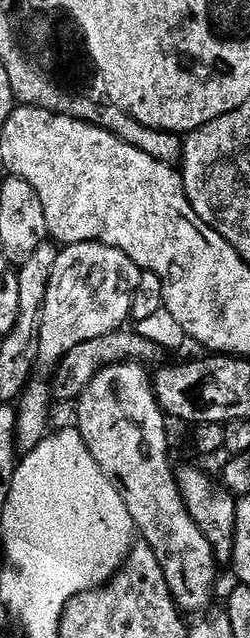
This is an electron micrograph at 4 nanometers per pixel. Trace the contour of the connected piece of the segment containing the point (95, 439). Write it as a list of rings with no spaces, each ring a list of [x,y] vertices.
[[[138,361],[109,365],[101,369],[101,373],[93,377],[93,381],[89,381],[87,388],[79,394],[77,406],[77,426],[89,453],[93,453],[93,461],[97,461],[99,468],[118,487],[142,542],[153,549],[161,565],[161,573],[165,573],[165,581],[176,604],[184,612],[206,612],[206,607],[215,595],[215,551],[209,545],[205,533],[201,533],[201,529],[193,521],[183,500],[183,494],[179,492],[177,471],[174,466],[171,468],[171,455],[167,452],[169,419],[155,399],[152,372]]]

